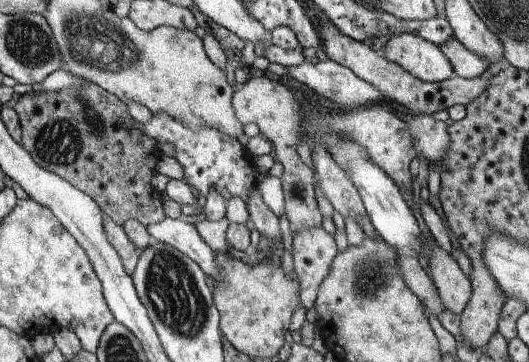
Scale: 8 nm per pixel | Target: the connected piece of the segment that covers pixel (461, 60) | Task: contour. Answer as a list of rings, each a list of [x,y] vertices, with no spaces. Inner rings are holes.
[[[456,37],[446,39],[438,45],[453,65],[455,76],[465,79],[480,77],[490,63],[470,52]]]

